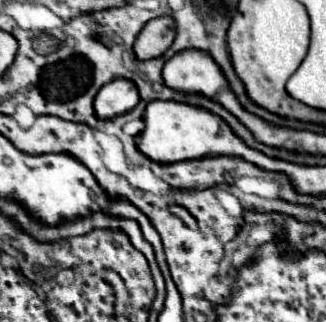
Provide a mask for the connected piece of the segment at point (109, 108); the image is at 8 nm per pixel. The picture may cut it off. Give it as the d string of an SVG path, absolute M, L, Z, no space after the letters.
M126 78L108 82L96 96L94 108L98 118L114 118L130 112L138 104L138 88Z

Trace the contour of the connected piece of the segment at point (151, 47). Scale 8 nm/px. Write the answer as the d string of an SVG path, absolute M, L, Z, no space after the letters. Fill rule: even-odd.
M160 16L150 20L134 42L134 52L140 60L162 56L176 36L176 24L172 16Z

